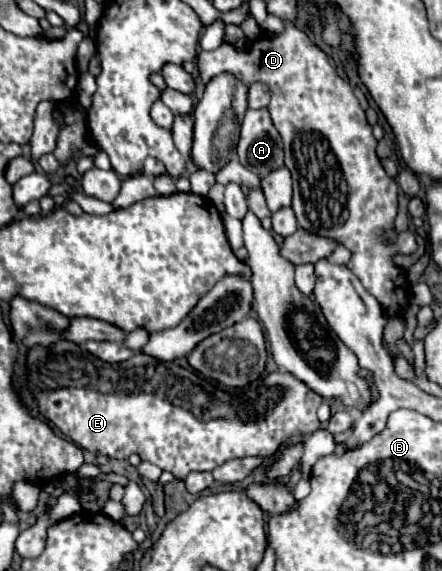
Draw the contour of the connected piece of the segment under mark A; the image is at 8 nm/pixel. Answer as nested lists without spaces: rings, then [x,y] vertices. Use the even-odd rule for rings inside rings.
[[[266,109],[246,111],[238,139],[238,157],[246,169],[262,179],[268,175],[268,171],[284,165],[282,139]]]

